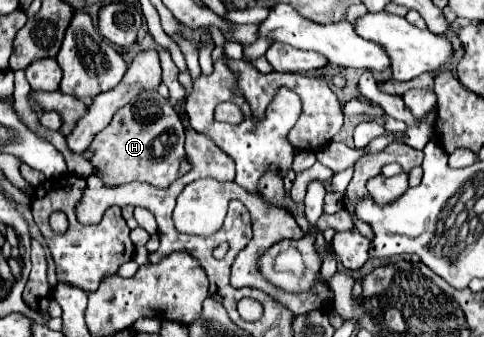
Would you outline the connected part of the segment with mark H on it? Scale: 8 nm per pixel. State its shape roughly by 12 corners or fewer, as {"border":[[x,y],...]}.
{"border":[[137,94],[93,138],[107,186],[163,188],[189,170],[181,120]]}

